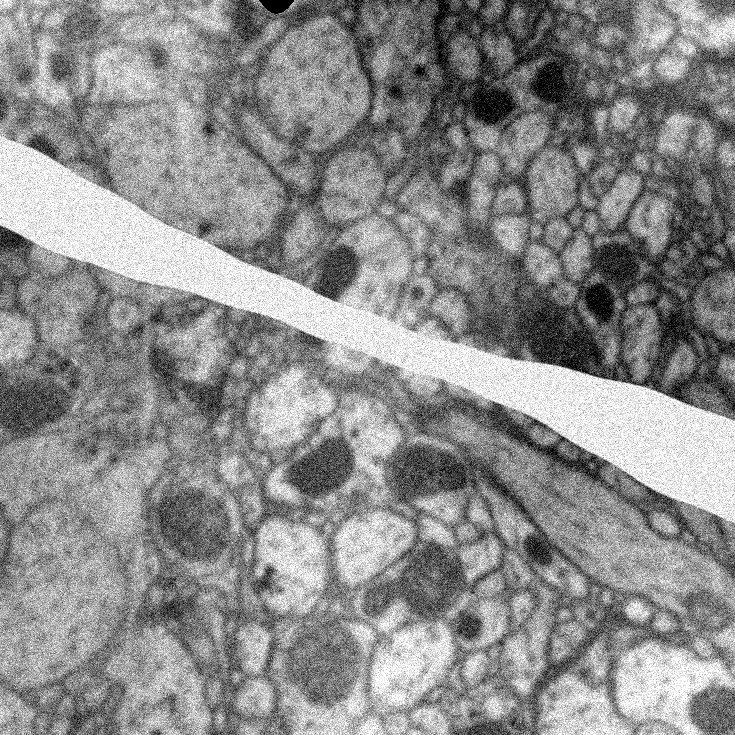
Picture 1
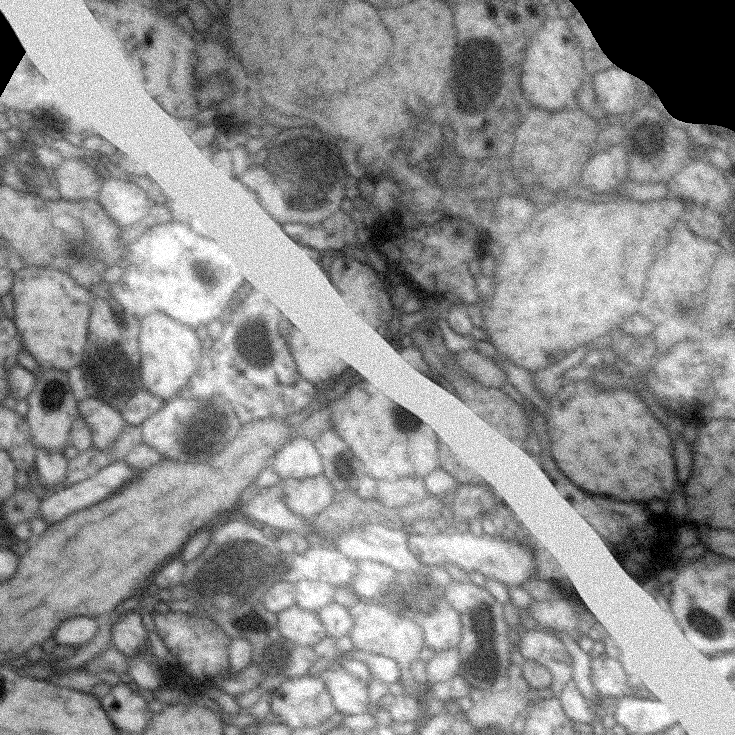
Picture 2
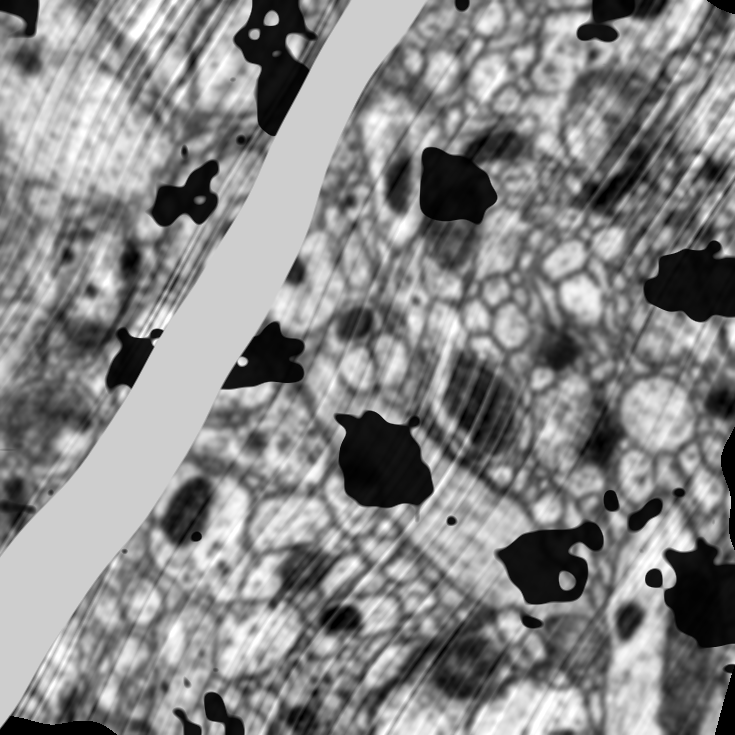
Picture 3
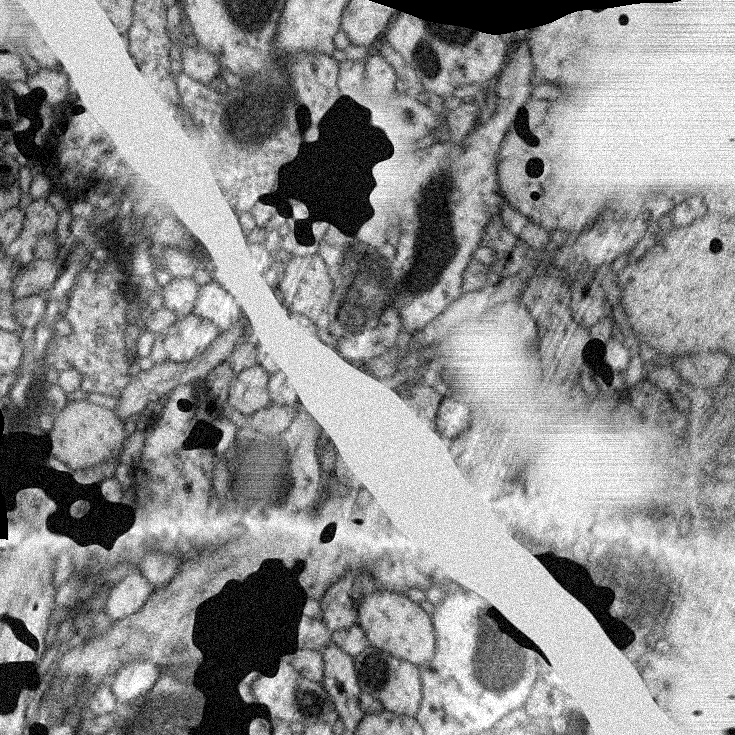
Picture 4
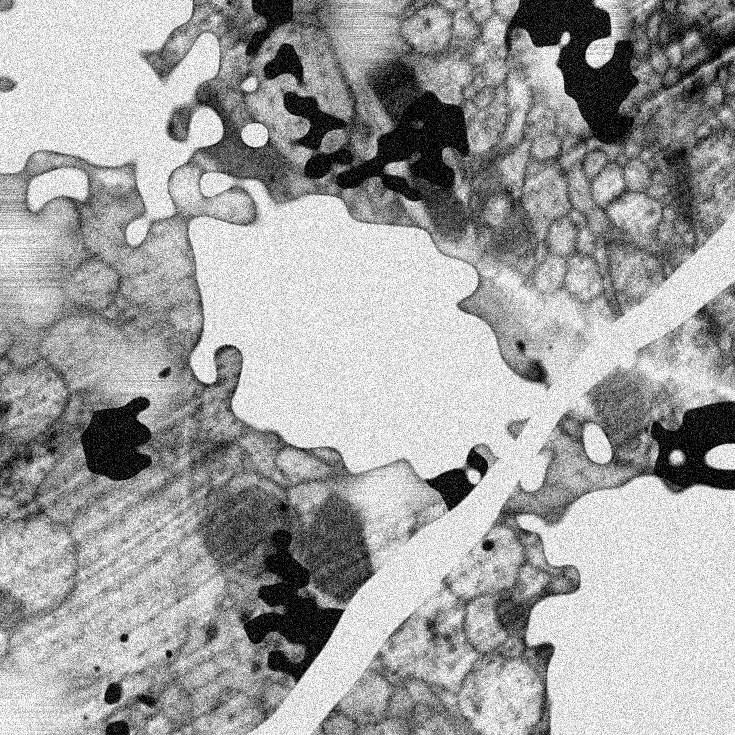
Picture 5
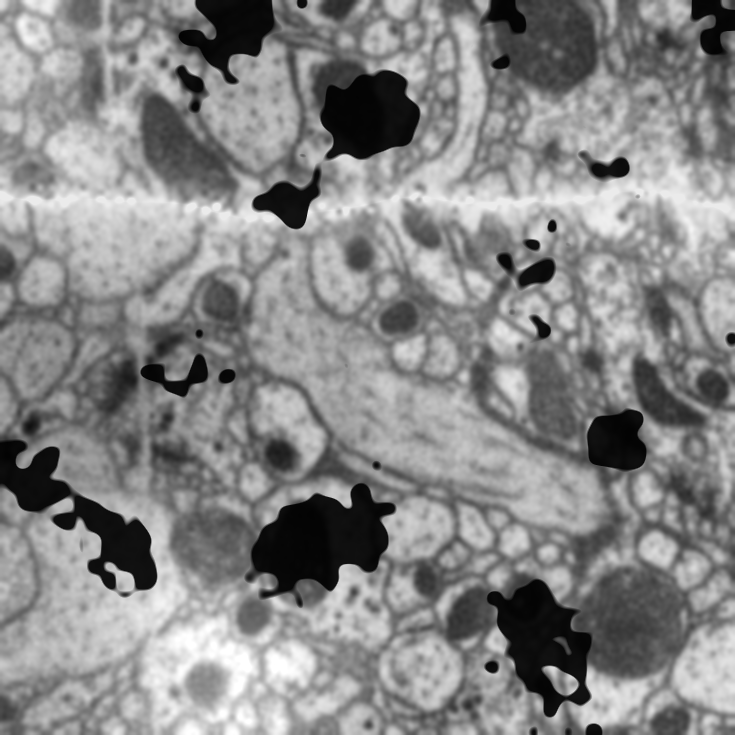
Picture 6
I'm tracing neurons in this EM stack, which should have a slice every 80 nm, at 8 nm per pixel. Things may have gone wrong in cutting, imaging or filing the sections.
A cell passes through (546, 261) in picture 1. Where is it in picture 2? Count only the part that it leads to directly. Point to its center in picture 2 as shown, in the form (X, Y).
(311, 598)

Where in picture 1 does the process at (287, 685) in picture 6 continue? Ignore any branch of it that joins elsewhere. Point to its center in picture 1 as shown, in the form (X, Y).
(255, 642)

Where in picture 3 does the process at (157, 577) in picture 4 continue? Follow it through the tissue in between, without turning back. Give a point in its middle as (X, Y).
(548, 510)

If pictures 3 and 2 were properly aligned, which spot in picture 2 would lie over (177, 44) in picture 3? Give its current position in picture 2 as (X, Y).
(634, 388)

